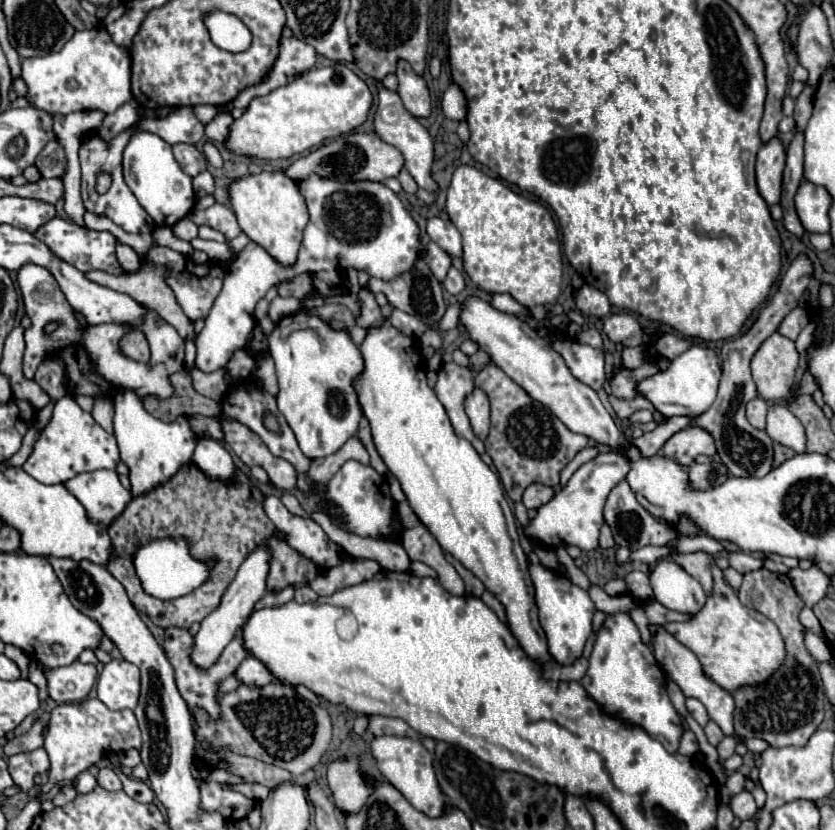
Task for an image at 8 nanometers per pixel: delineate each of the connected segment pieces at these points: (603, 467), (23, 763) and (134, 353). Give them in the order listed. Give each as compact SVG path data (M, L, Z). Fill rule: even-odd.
M617 451L601 453L595 459L591 459L589 463L581 465L573 473L569 483L547 505L537 509L537 515L525 527L525 535L529 539L541 541L547 547L551 547L551 545L555 545L555 547L575 545L583 551L597 549L597 537L599 537L599 529L603 525L605 499L611 493L611 489L619 481L625 479L627 471L629 471L629 463Z
M39 747L29 753L19 753L9 757L9 773L23 791L29 791L35 783L35 775L43 775L49 769L49 755L45 747Z
M127 333L121 341L121 351L123 355L135 359L135 361L149 361L149 345L145 335L139 333Z

